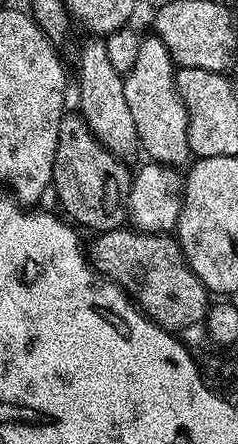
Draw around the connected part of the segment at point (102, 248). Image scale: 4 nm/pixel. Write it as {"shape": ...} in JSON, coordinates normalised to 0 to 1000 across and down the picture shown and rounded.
{"shape":[[[513,509],[504,514],[487,514],[483,518],[466,518],[462,523],[412,523],[387,536],[395,541],[382,543],[378,550],[370,543],[366,550],[366,574],[391,601],[403,604],[429,622],[445,622],[454,631],[479,631],[483,637],[504,644],[504,649],[517,651],[534,664],[542,664],[542,673],[555,676],[559,682],[571,685],[576,691],[588,694],[630,721],[655,725],[668,736],[689,739],[697,748],[761,752],[761,745],[769,745],[773,739],[811,739],[824,734],[824,730],[832,736],[832,732],[857,723],[861,709],[878,705],[887,660],[874,649],[853,644],[845,628],[836,628],[832,622],[824,622],[803,608],[803,599],[777,586],[777,574],[769,572],[761,552],[744,547],[739,538],[731,538],[723,529],[664,527],[655,523],[584,523],[563,518],[555,511]]]}

